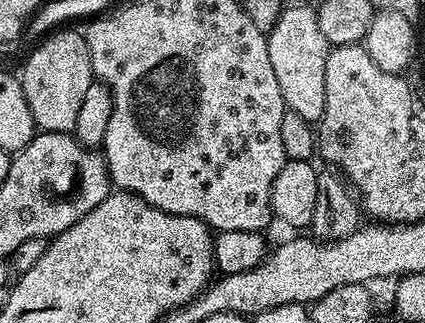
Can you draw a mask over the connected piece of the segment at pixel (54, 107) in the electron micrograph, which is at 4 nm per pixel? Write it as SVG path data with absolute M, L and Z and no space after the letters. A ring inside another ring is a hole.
M57 29L48 37L42 38L36 44L37 47L29 55L25 68L19 71L21 88L27 97L27 105L33 114L33 122L41 131L73 131L75 121L79 121L79 108L83 105L83 96L87 89L95 81L91 57L87 49L87 41L84 34L78 31L65 31L69 29Z

